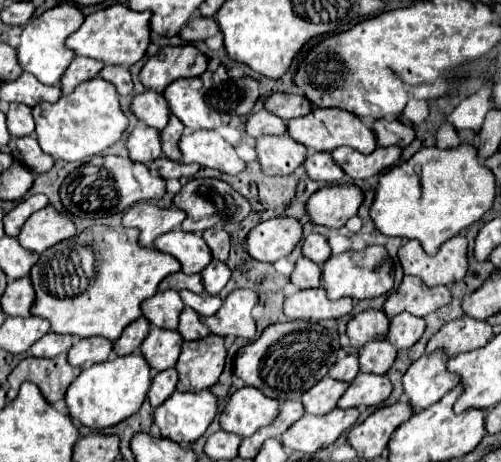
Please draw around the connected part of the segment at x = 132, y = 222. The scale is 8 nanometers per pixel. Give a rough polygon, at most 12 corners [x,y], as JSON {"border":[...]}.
{"border":[[138,202],[126,210],[122,226],[140,230],[140,244],[152,246],[186,214]]}

